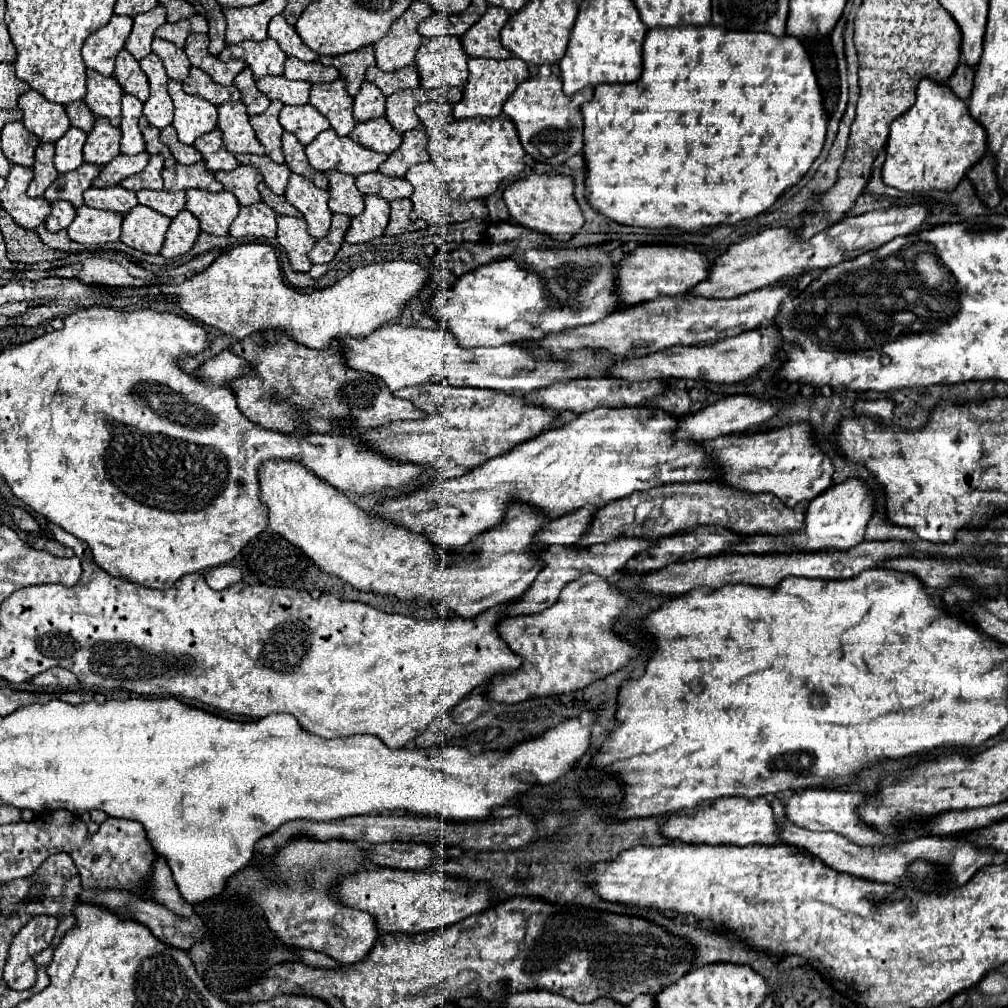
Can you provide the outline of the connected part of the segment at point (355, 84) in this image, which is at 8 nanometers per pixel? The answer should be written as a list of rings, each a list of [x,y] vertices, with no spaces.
[[[360,48],[356,52],[340,54],[340,56],[330,56],[318,58],[324,66],[334,66],[340,72],[340,78],[346,82],[346,90],[350,96],[356,96],[362,82],[364,82],[364,72],[368,66],[374,66],[374,48]]]

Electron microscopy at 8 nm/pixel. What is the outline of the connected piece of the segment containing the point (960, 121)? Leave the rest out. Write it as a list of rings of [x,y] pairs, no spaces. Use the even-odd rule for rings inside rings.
[[[924,78],[918,84],[914,106],[896,118],[890,126],[882,180],[886,186],[904,192],[950,192],[984,154],[986,132],[968,114],[966,102],[962,102],[948,84],[932,84],[932,80]]]

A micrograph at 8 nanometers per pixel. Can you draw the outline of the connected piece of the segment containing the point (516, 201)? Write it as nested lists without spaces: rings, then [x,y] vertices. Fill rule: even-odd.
[[[532,174],[524,180],[510,184],[504,190],[504,202],[510,210],[510,216],[526,228],[544,232],[544,234],[578,234],[584,216],[574,198],[574,182],[570,176],[562,174]]]

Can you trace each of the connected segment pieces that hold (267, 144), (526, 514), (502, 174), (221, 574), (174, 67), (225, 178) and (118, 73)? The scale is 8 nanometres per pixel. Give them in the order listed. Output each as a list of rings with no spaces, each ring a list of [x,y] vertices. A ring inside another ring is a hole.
[[[272,100],[272,104],[268,106],[268,110],[264,114],[258,114],[258,116],[250,118],[250,124],[256,132],[256,138],[264,144],[266,154],[278,164],[284,164],[282,142],[280,142],[280,136],[282,136],[284,128],[278,122],[278,114],[280,114],[282,106],[284,104],[280,100]]]
[[[278,460],[278,462],[264,462],[258,468],[258,480],[260,480],[260,498],[262,504],[266,504],[270,514],[270,528],[284,536],[294,546],[302,548],[310,560],[320,566],[328,574],[336,574],[344,582],[352,584],[358,590],[370,590],[378,594],[390,594],[398,600],[422,600],[422,602],[440,602],[446,608],[454,610],[462,618],[474,618],[482,614],[484,610],[510,602],[512,598],[520,598],[522,592],[532,584],[536,574],[540,572],[540,552],[532,550],[532,538],[536,532],[550,522],[546,514],[540,514],[532,510],[526,504],[512,504],[504,516],[504,520],[492,528],[490,532],[484,532],[476,536],[474,542],[468,546],[462,546],[454,550],[460,558],[460,562],[448,570],[442,570],[436,562],[436,556],[440,552],[438,546],[430,544],[426,536],[414,534],[402,526],[392,526],[382,520],[374,520],[352,504],[344,492],[332,488],[330,484],[324,484],[316,474],[308,472],[304,464],[298,464],[296,460]]]
[[[428,102],[416,108],[416,116],[420,118],[424,132],[428,136],[428,154],[430,160],[444,174],[444,182],[452,200],[484,200],[494,194],[500,182],[508,176],[516,176],[524,170],[524,148],[518,140],[516,128],[508,116],[500,114],[496,118],[480,120],[456,120],[452,116],[450,104]]]
[[[224,564],[224,566],[216,566],[216,568],[208,570],[208,572],[204,574],[204,578],[206,578],[206,582],[208,582],[210,588],[214,588],[214,590],[224,590],[224,588],[228,588],[228,586],[232,586],[232,584],[242,582],[242,572],[240,572],[240,568],[236,568],[236,566]]]
[[[154,38],[152,52],[164,62],[164,68],[170,80],[176,80],[176,82],[186,80],[188,70],[190,70],[190,60],[182,48],[176,48],[172,42]]]
[[[238,166],[230,172],[216,172],[214,176],[224,186],[224,190],[232,192],[238,198],[238,202],[242,206],[260,202],[260,194],[258,194],[256,186],[258,186],[258,182],[262,182],[262,176],[260,176],[260,172],[256,172],[256,168]]]
[[[120,50],[120,54],[116,56],[114,78],[118,80],[118,84],[122,86],[122,90],[126,94],[132,94],[132,96],[140,98],[142,102],[148,100],[148,94],[150,92],[148,92],[146,74],[142,72],[140,64],[126,50]]]

